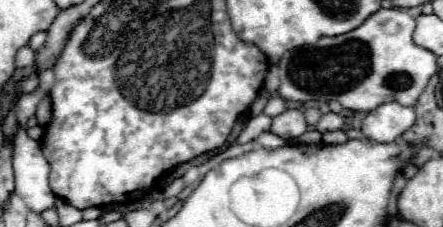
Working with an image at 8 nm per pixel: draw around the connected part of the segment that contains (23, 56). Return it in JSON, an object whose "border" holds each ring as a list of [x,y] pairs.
{"border":[[[22,47],[16,55],[16,67],[30,67],[34,63],[34,51],[30,47]]]}

